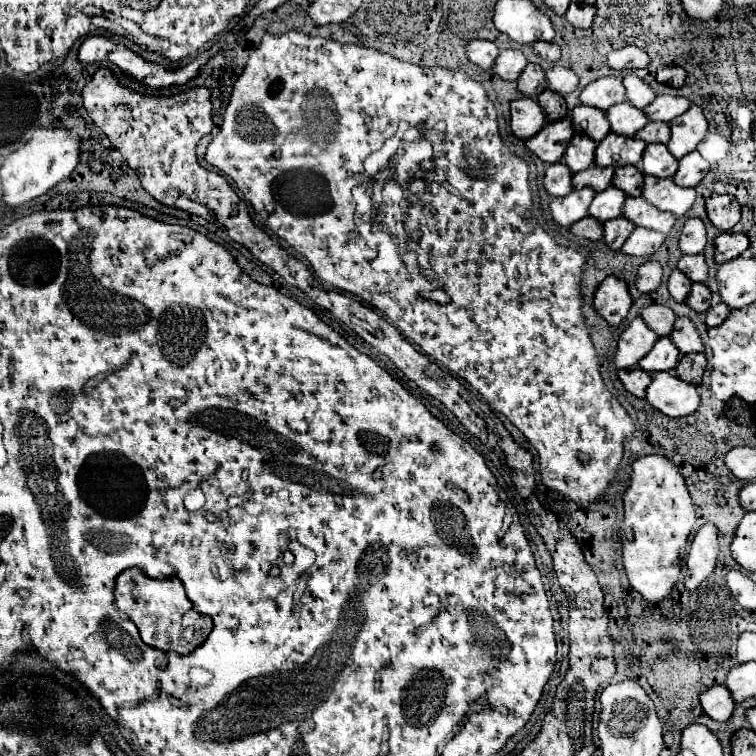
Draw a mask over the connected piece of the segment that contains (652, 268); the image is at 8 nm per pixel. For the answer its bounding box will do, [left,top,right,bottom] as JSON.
[636,261,662,293]

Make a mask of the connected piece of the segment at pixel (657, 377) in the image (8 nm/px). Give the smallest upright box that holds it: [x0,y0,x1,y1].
[646,371,700,417]

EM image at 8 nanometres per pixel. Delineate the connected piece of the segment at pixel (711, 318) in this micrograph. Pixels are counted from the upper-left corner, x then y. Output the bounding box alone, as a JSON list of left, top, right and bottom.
[706,303,732,327]

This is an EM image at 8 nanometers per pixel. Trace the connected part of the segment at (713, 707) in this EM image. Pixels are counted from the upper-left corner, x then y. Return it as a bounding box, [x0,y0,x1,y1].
[700,685,736,721]

